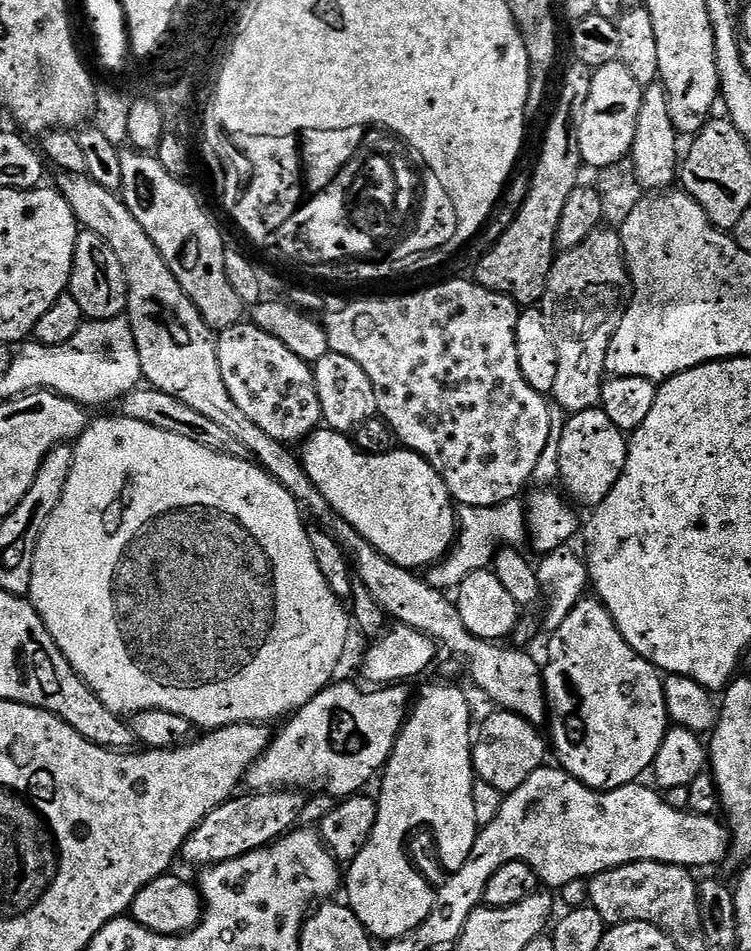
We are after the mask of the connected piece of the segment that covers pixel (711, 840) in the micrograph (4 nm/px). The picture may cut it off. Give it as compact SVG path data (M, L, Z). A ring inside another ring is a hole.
M559 766L534 770L534 774L530 774L522 786L518 786L518 790L505 795L498 810L498 818L479 829L474 850L470 850L470 858L466 858L462 870L447 877L449 880L444 884L445 894L460 904L479 905L484 899L486 882L494 878L494 870L515 860L529 864L541 885L557 890L575 880L584 882L599 872L608 872L611 868L621 868L643 860L657 860L663 864L677 864L689 870L697 870L727 857L730 832L721 821L721 825L716 821L715 815L700 816L697 812L675 809L666 804L663 795L655 787L652 788L647 788L644 782L637 782L609 792L598 792L578 782Z

